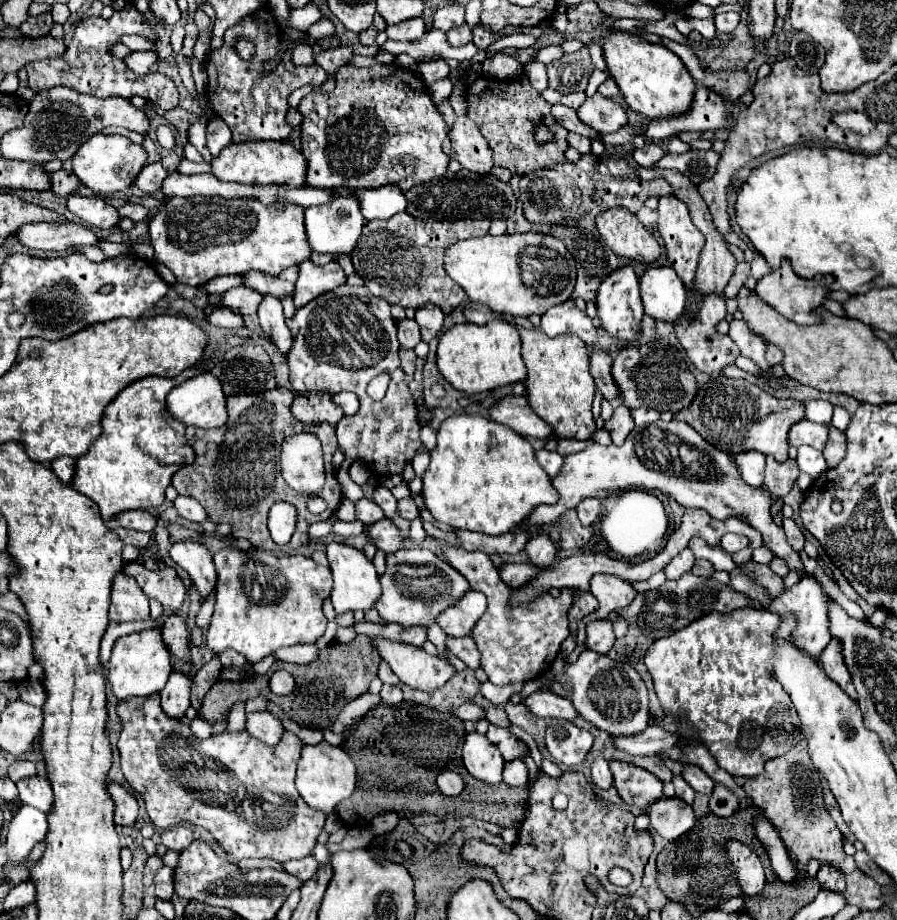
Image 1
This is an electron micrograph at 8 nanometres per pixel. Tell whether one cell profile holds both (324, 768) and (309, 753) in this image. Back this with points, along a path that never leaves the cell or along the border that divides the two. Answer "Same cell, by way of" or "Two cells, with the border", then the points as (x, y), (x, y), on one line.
Same cell, by way of (317, 760)

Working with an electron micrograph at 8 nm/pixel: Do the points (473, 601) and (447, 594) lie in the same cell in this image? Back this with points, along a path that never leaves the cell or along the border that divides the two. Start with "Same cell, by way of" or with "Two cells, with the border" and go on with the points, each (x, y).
Two cells, with the border (435, 623), (435, 619), (444, 610), (450, 609), (450, 606), (453, 606), (471, 589)

